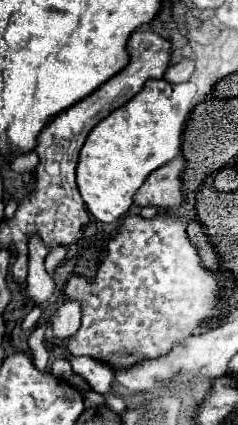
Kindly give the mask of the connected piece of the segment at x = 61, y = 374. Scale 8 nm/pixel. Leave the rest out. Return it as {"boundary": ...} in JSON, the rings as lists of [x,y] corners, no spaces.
{"boundary":[[[66,358],[56,360],[56,362],[52,364],[50,372],[52,372],[56,378],[62,378],[62,380],[68,380],[68,378],[74,374],[74,372],[72,372],[72,366],[70,366],[70,362],[68,362]]]}

